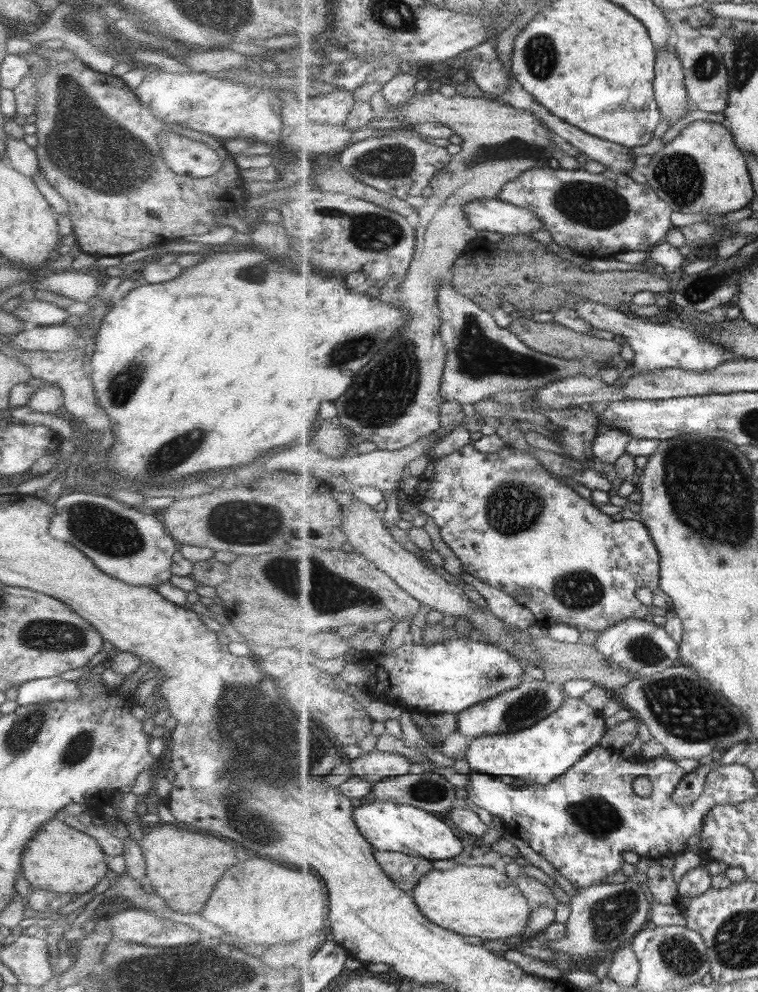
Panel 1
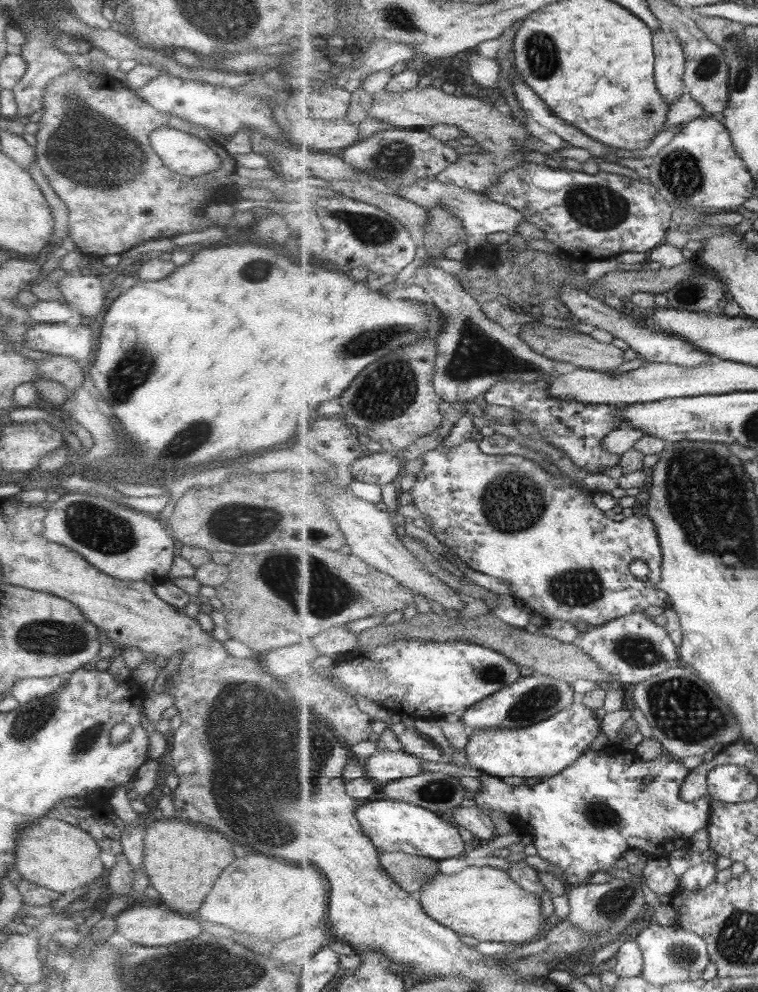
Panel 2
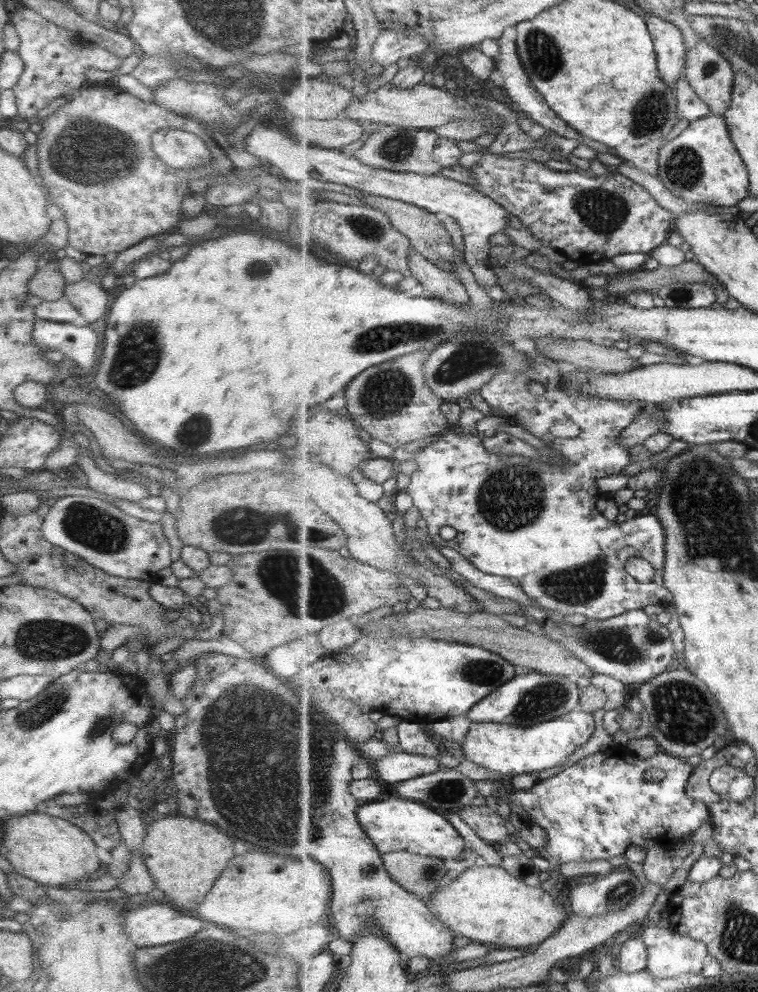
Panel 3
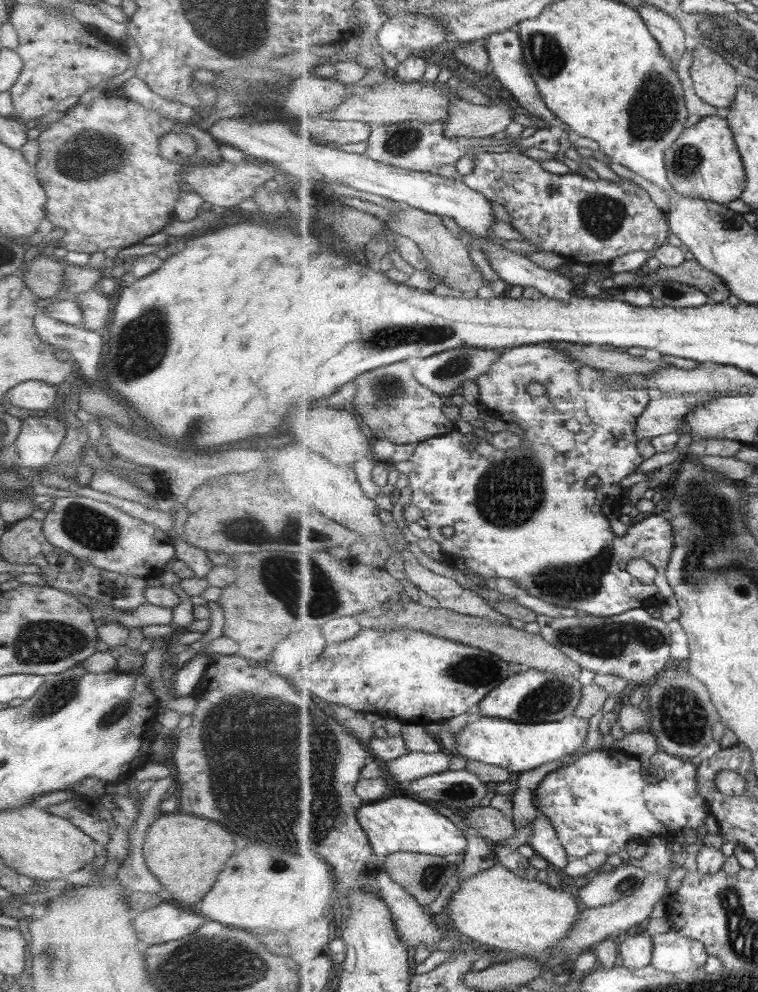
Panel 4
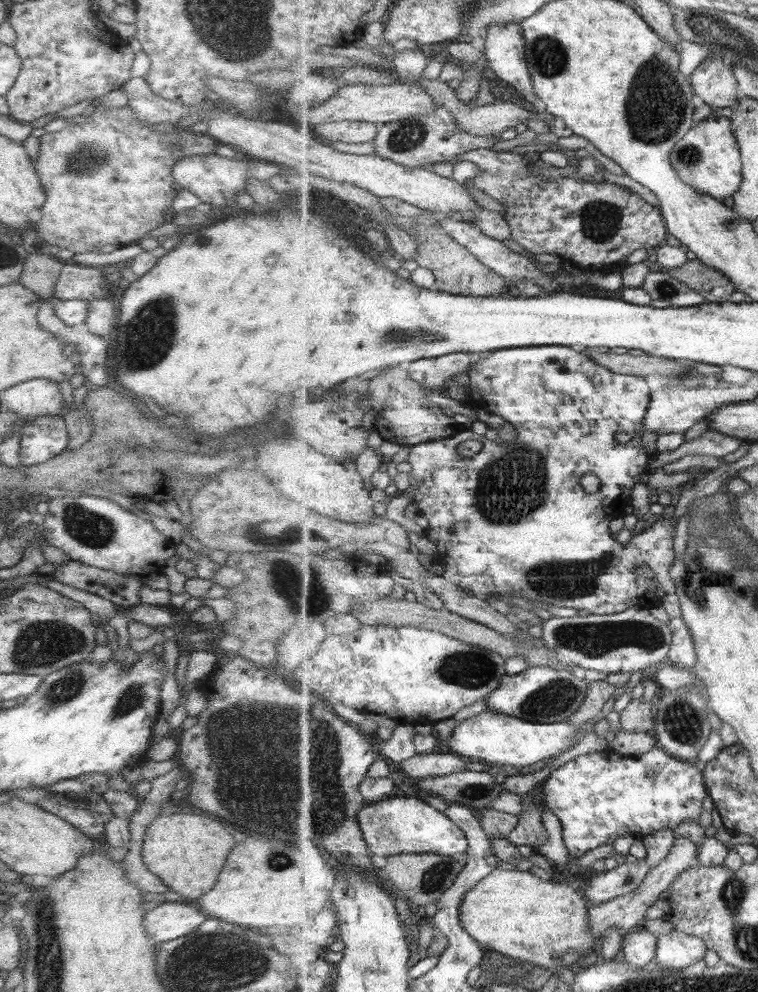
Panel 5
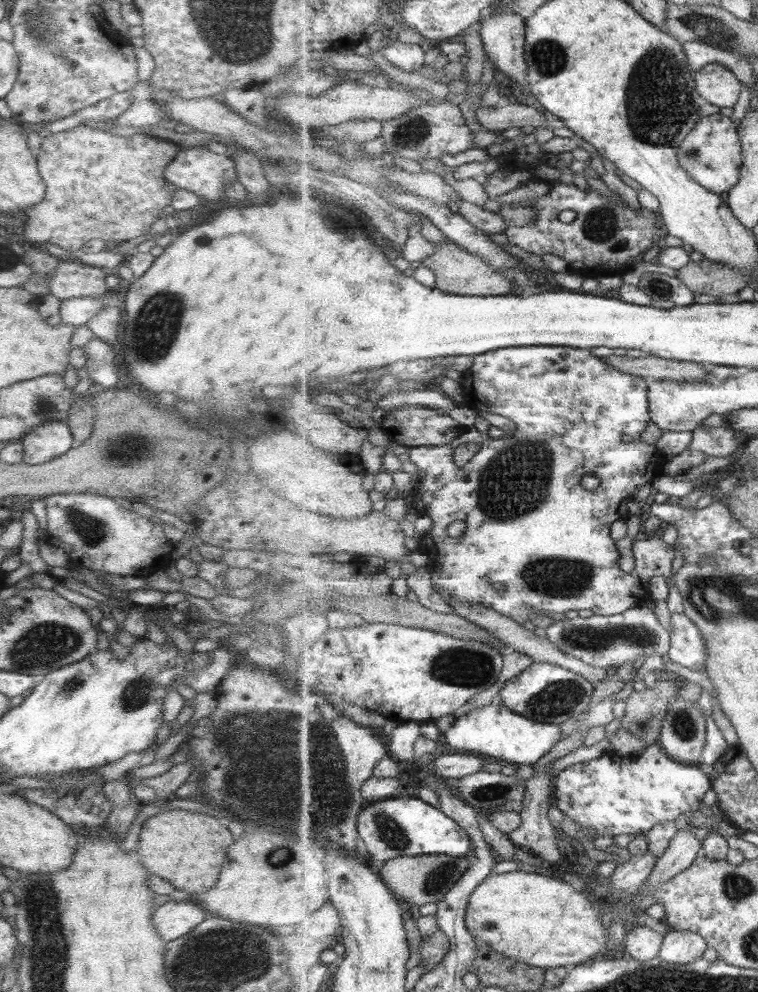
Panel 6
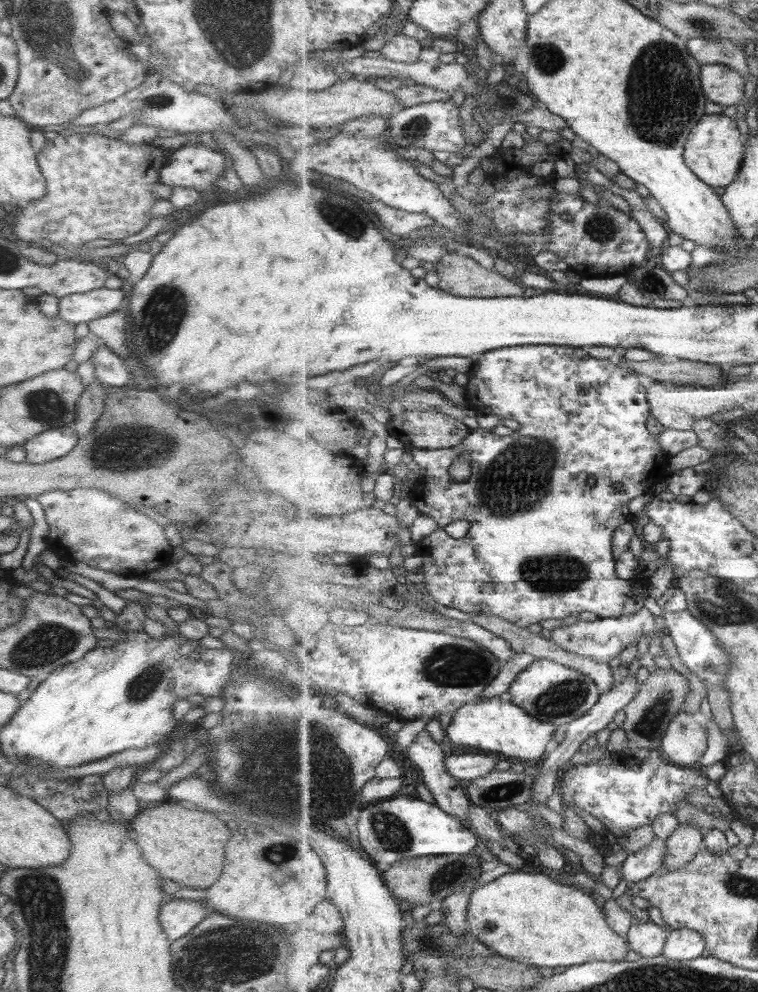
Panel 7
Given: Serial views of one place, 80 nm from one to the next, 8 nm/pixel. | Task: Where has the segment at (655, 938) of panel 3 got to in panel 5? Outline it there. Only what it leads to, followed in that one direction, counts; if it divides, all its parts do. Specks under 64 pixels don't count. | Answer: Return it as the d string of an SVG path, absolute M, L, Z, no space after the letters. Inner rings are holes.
M674 929L657 937L655 961L669 970L679 970L701 962L707 949L708 944L702 938Z

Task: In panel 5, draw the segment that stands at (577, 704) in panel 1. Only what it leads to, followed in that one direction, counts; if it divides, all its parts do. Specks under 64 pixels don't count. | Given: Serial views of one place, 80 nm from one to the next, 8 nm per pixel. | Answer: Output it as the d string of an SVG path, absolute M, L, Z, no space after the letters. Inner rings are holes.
M487 709L478 716L467 718L455 726L450 738L451 751L469 760L491 763L496 766L512 766L517 769L533 766L551 756L557 757L560 752L569 749L579 737L579 727L571 722L553 724L536 724L527 720L507 716Z

